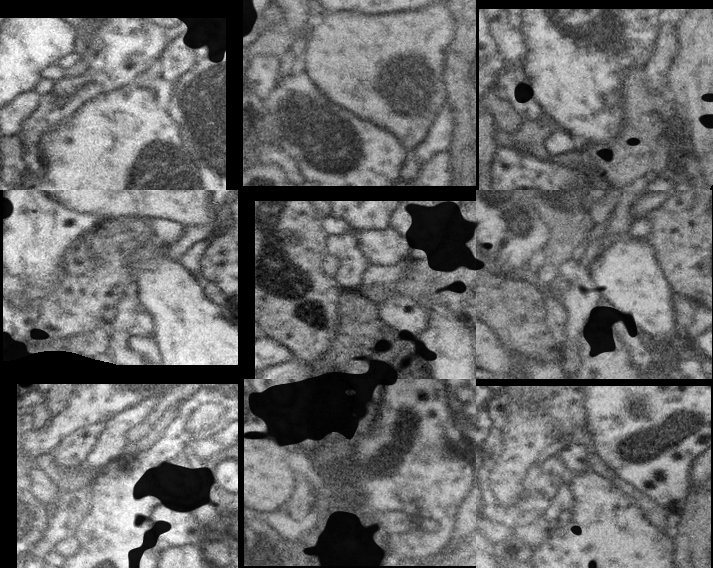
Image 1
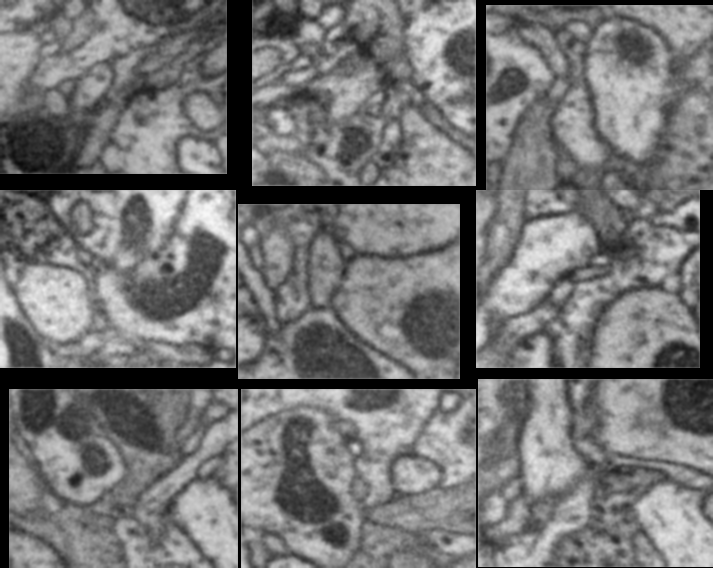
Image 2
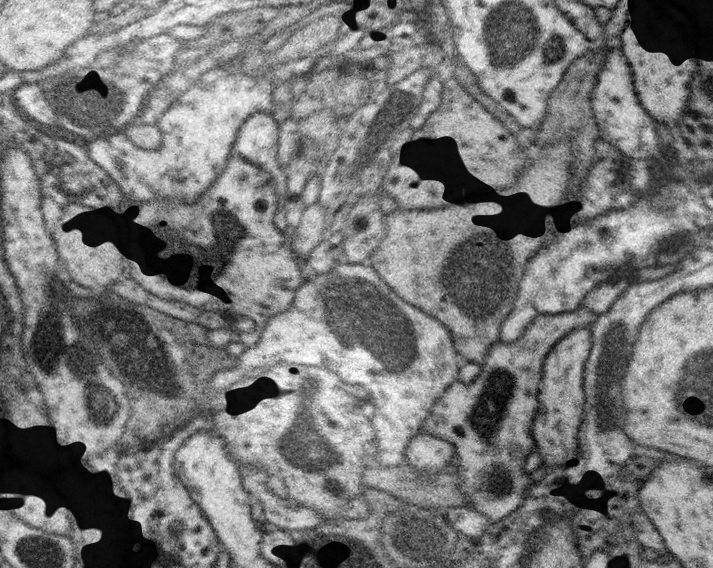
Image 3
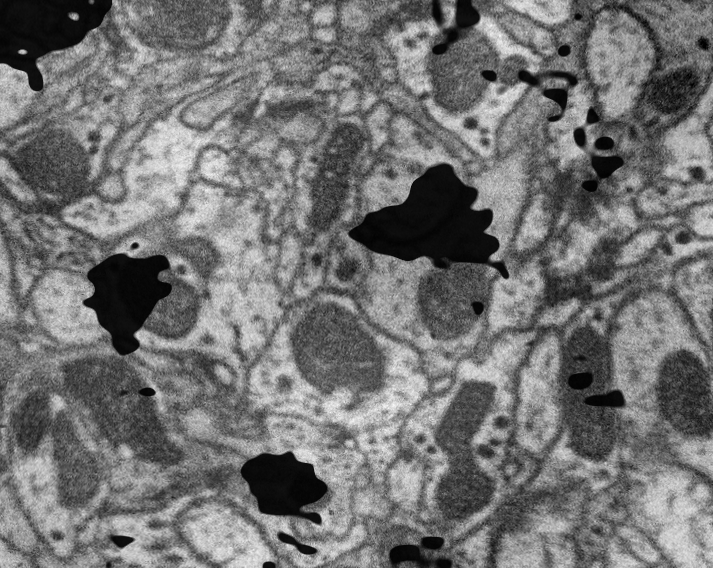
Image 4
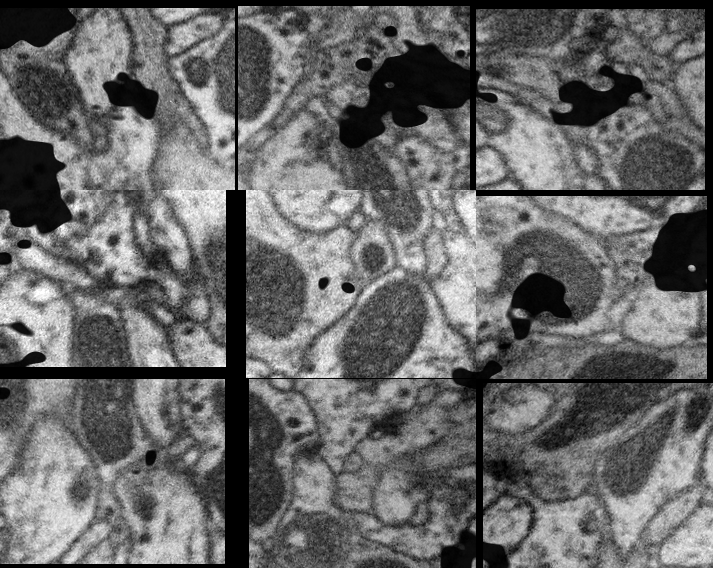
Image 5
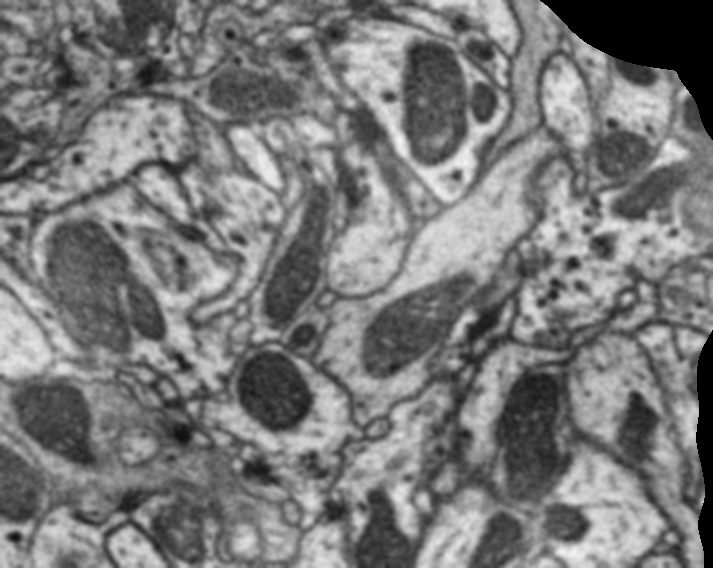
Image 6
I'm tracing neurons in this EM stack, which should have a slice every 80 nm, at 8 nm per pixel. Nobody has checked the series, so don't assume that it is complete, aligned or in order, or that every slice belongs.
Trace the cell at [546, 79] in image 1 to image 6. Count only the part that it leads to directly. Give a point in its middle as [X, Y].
[566, 98]

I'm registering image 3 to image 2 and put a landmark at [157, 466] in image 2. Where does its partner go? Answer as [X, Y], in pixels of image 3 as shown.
[162, 406]

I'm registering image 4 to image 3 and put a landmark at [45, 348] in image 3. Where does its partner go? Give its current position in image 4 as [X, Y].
[31, 413]

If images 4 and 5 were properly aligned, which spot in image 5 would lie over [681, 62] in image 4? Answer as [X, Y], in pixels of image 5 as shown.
[41, 64]

